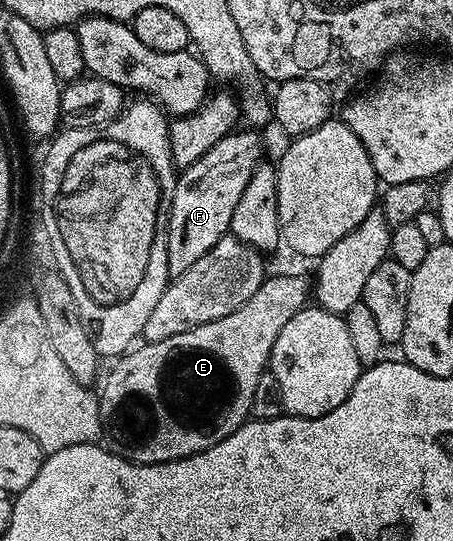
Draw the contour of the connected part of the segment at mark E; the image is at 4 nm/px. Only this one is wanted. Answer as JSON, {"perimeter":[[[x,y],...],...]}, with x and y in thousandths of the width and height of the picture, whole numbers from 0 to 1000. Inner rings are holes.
{"perimeter":[[[620,505],[614,512],[594,508],[587,510],[585,521],[572,530],[572,538],[563,538],[563,545],[554,545],[554,553],[545,553],[545,560],[519,567],[519,575],[510,575],[510,582],[492,582],[492,590],[448,597],[422,612],[404,612],[404,619],[377,619],[377,627],[351,627],[349,630],[305,636],[291,649],[274,654],[265,664],[252,665],[247,669],[249,684],[232,697],[232,713],[219,719],[223,797],[230,821],[247,837],[260,837],[272,848],[294,852],[302,860],[340,860],[342,856],[369,856],[371,852],[446,837],[457,834],[457,826],[501,811],[501,804],[510,804],[525,789],[552,776],[554,730],[563,730],[563,713],[572,710],[572,693],[581,693],[589,686],[594,658],[607,641],[607,627],[616,627],[616,612],[625,612],[625,604],[634,604],[634,595],[664,571],[675,569],[680,556],[673,555],[680,549],[684,555],[684,514],[680,519],[678,514],[662,512],[656,505]]]}

